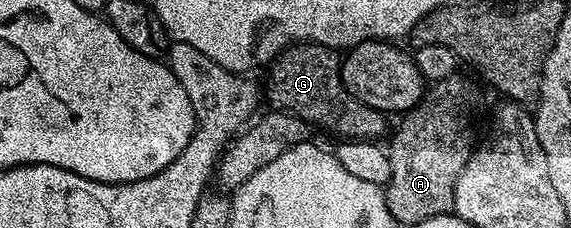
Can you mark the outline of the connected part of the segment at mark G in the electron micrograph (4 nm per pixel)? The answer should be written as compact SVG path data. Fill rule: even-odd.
M298 42L287 47L284 54L269 65L270 81L264 84L264 96L270 99L269 107L280 112L292 112L315 129L323 128L326 132L335 132L342 140L372 140L381 141L387 135L386 120L383 113L376 111L372 106L352 98L346 93L342 81L342 66L340 56L333 48L326 48L323 44L313 42Z

